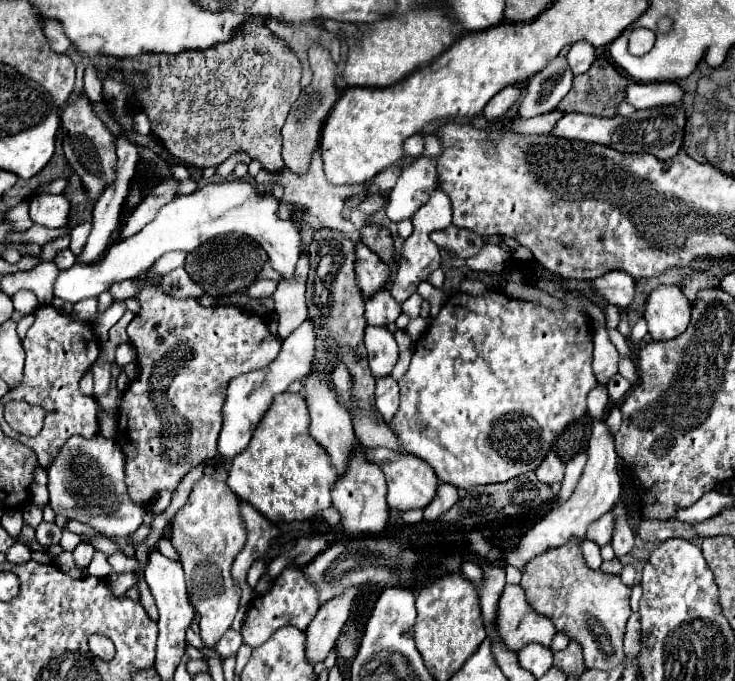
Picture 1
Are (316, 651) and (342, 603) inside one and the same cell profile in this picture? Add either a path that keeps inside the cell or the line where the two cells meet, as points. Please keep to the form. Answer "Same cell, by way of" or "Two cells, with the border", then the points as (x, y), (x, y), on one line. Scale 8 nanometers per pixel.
Same cell, by way of (329, 627)

